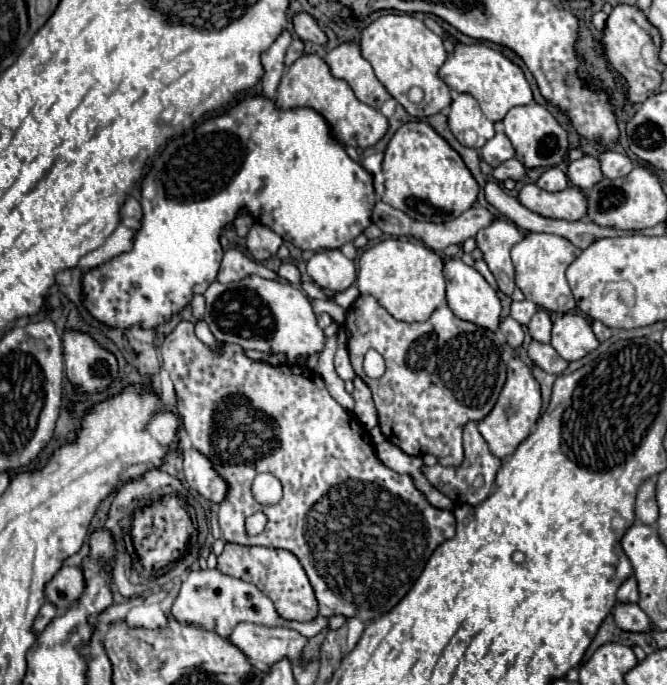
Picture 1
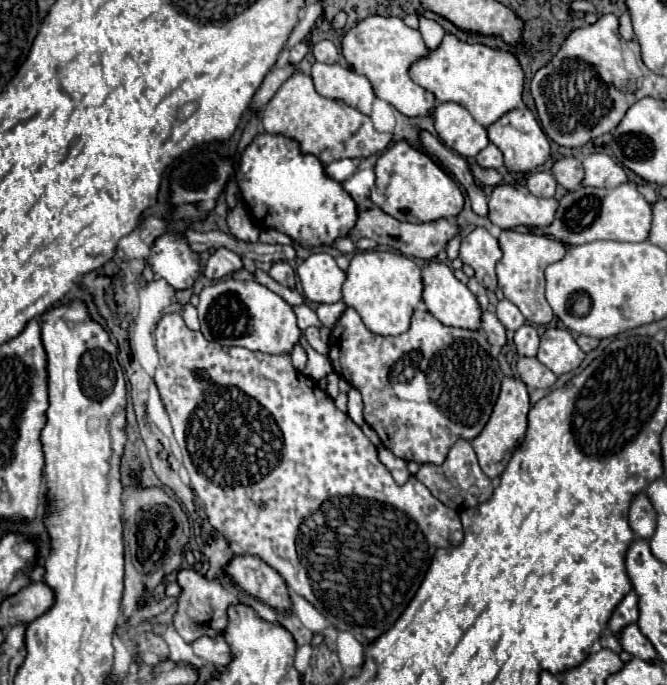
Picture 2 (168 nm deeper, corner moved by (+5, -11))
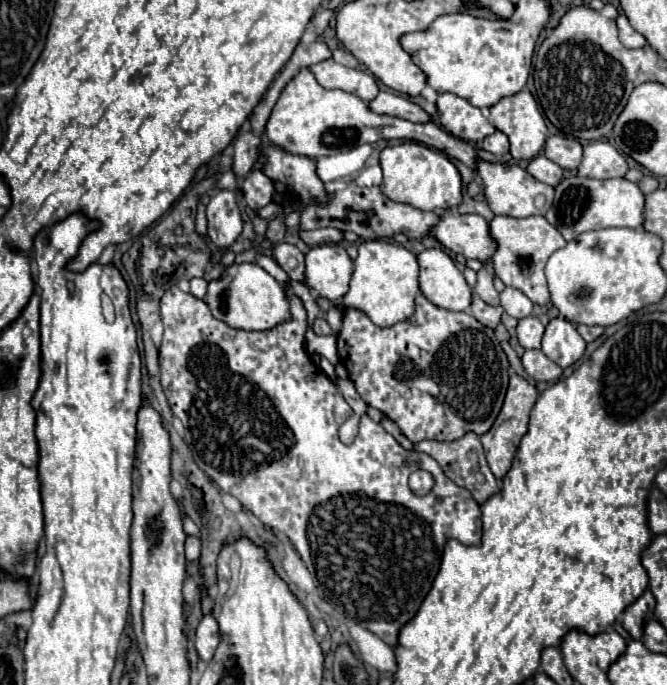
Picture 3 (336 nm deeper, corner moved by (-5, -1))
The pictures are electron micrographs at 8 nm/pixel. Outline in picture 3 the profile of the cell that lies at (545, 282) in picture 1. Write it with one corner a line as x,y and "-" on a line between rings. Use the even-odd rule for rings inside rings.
495,216
491,222
491,236
497,240
497,252
493,254
493,268
495,276
499,276
505,286
521,290
533,304
545,306
549,304
549,288
547,288
547,278
545,278
545,264
547,258
563,248
567,242
551,226
545,216
527,216
527,218
509,218
509,216

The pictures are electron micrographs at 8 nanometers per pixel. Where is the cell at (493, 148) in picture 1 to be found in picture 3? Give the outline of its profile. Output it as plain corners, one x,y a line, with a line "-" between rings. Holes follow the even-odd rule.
497,130
495,134
491,134
491,136
487,136
483,140
481,148
487,150
487,152
493,152
495,156
505,156
505,154
509,154
509,140
507,140
507,136
503,132

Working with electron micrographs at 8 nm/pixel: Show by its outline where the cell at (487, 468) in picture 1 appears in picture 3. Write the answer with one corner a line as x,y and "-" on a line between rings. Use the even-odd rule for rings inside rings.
467,432
463,438
453,440
453,442
423,440
423,442
417,442
417,444
415,444
415,450
417,450
417,452
425,452
425,454
429,454
431,458
435,458
435,460
439,462
441,470
445,472
445,476
447,476
449,480
453,480
457,486
469,490
469,492
473,494
473,498
475,498
479,504
499,492
497,480
495,480
493,472
491,472
489,466
487,466
485,452
483,452
483,446
481,446
481,440
479,440
477,434

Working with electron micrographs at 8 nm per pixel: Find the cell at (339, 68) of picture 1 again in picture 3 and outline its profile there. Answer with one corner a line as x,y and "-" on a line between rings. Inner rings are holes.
333,58
311,66
311,72
315,74
317,82
323,88
339,88
339,90
357,94
365,102
371,102
379,94
377,80
369,72
365,72
361,68
341,66
337,62
333,62

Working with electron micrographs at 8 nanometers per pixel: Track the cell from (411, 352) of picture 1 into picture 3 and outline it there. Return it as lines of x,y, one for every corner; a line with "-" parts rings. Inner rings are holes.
423,294
415,300
415,314
391,328
379,328
361,310
347,308
343,312
343,328
337,336
337,348
361,398
391,418
413,444
427,438
457,440
465,432
485,434
503,406
509,382
509,360
499,346
495,332
467,312
451,312
435,306

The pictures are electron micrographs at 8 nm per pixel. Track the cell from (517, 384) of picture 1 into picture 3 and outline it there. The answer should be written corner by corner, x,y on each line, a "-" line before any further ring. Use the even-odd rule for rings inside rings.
513,374
511,380
509,380
509,390
507,390
503,408
501,408
501,412
499,412
495,424
491,426
489,432
485,432
485,434
481,436
481,442
483,442
485,454
487,454
489,468
491,468
491,472
495,474
497,480
501,480
501,478
507,474
507,470
511,468
511,462
513,462
515,452
517,452
517,446
519,446
523,434
527,434
529,412
531,412
535,400
537,400
537,390
535,390
535,386
529,384
525,378

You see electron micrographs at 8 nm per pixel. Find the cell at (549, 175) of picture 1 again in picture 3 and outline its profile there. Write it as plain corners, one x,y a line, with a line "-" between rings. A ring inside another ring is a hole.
539,154
535,156
529,166
527,166
527,172
531,176
535,176
539,182
543,184
549,184
549,186
557,186
561,180
563,180
563,170
559,164
551,162
547,156

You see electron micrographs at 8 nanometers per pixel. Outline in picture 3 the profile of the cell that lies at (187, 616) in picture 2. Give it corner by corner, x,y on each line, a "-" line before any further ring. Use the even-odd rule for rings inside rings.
187,536
187,542
185,542
185,556
187,560
199,560
199,554
201,554
201,542
193,536

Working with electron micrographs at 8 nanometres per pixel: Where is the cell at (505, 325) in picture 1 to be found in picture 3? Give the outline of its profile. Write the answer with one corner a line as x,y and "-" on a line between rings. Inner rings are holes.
473,296
471,312
487,328
497,328
497,324
501,324
501,316
505,310
501,306
487,306
479,296

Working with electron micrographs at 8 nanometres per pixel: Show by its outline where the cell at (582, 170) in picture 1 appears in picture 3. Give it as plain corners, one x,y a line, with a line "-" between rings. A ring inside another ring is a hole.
549,136
545,144
545,156
559,164
563,170
577,170
583,158
583,148
575,138

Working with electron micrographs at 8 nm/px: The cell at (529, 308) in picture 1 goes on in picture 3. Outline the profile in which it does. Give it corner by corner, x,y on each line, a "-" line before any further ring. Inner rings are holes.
505,288
499,296
501,296
501,306
505,308
505,312
517,320
529,316
533,310
533,302
517,288

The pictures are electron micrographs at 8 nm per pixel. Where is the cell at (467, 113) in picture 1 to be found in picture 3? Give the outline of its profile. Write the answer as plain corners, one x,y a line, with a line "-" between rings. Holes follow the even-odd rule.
439,94
437,112
443,128
465,140
465,142
483,142
483,138
495,132
495,126
483,116
479,108
455,94

